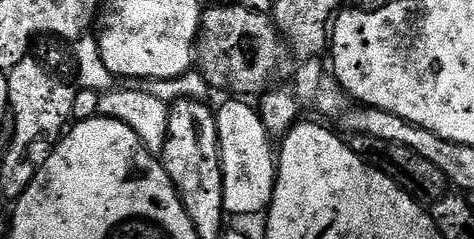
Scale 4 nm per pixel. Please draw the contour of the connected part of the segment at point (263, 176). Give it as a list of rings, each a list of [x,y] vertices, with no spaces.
[[[226,98],[222,105],[217,105],[218,151],[222,169],[222,206],[227,213],[234,216],[254,216],[257,212],[265,213],[274,197],[276,179],[276,148],[272,143],[270,132],[264,126],[259,109],[254,108],[242,98]]]

